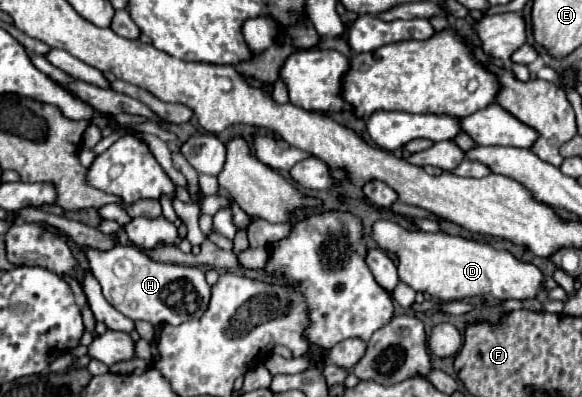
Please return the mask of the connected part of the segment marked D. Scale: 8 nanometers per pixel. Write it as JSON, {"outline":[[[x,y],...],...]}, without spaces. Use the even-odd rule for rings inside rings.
{"outline":[[[377,220],[371,228],[373,240],[385,250],[395,252],[399,264],[399,280],[409,284],[417,292],[425,292],[439,302],[461,300],[465,296],[479,298],[535,298],[543,290],[543,272],[523,260],[517,260],[507,250],[497,250],[487,242],[467,240],[445,232],[409,230],[393,220]]]}

